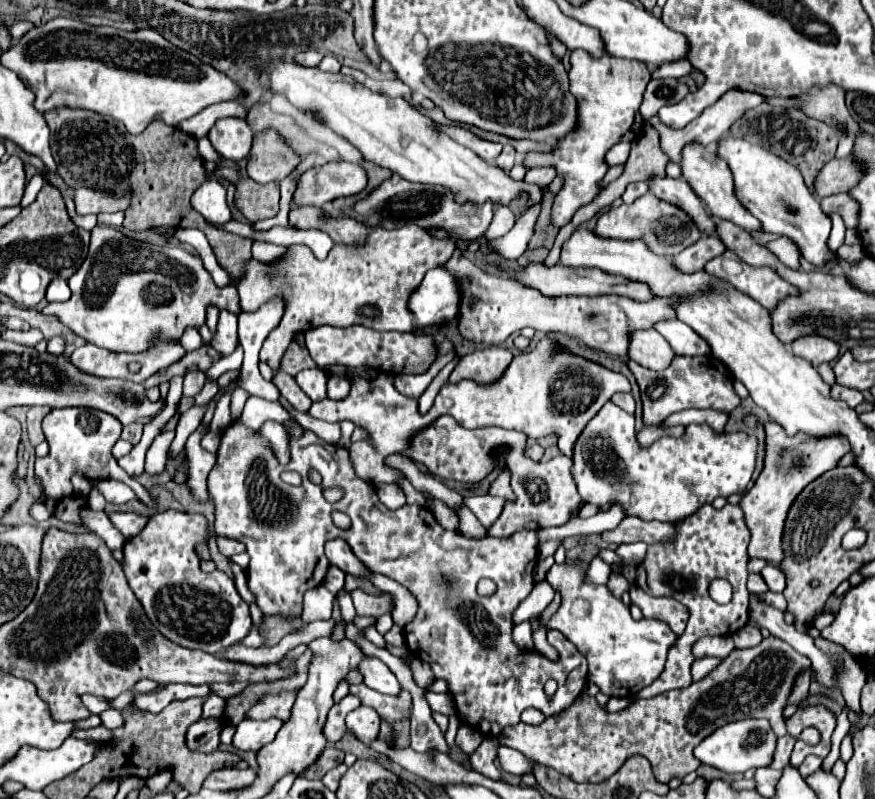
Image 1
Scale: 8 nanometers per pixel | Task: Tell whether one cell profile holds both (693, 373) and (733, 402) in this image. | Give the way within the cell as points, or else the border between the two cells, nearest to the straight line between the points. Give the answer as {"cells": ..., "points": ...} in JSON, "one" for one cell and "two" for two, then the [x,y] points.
{"cells":"one","points":[[701,388],[710,388]]}

